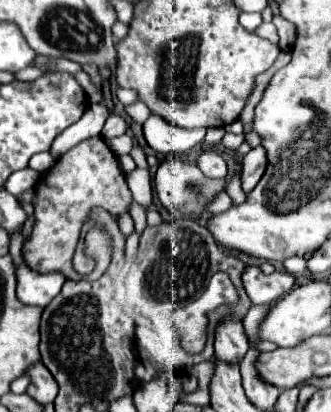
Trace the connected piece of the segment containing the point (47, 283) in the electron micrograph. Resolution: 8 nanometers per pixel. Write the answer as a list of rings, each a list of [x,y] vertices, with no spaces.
[[[20,264],[16,268],[16,296],[20,302],[24,304],[32,304],[32,306],[48,306],[52,302],[54,296],[58,296],[62,284],[66,282],[64,274],[60,272],[48,272],[48,274],[40,274],[34,272],[32,268],[28,268],[26,264]]]

